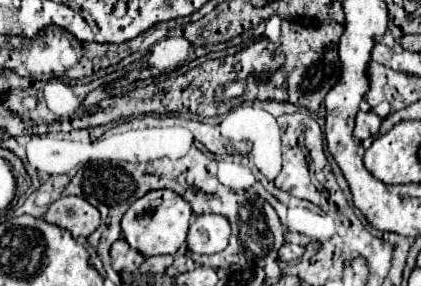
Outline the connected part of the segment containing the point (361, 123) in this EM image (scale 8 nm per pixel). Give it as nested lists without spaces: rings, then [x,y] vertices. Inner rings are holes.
[[[358,113],[358,117],[356,117],[356,127],[354,127],[354,137],[356,139],[360,139],[360,141],[364,141],[364,139],[370,139],[370,137],[374,137],[376,133],[378,133],[378,129],[380,129],[380,125],[382,125],[382,119],[376,115],[376,113]]]

